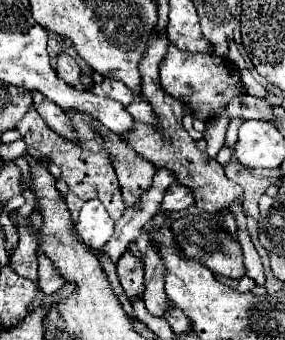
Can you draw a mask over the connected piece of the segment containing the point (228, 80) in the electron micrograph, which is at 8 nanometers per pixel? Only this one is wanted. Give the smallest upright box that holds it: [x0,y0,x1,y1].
[159,44,247,122]

